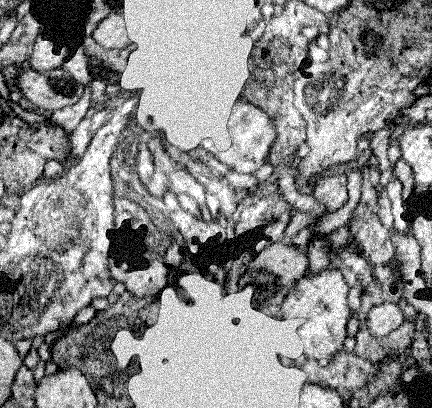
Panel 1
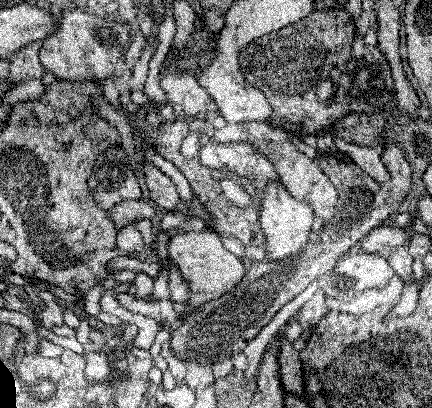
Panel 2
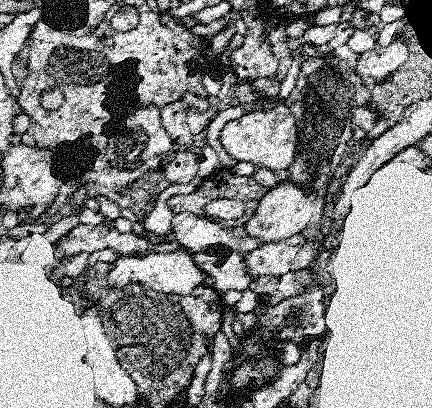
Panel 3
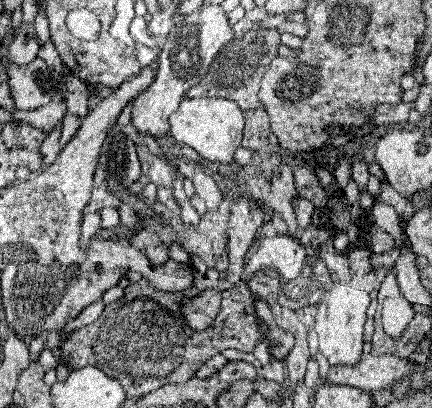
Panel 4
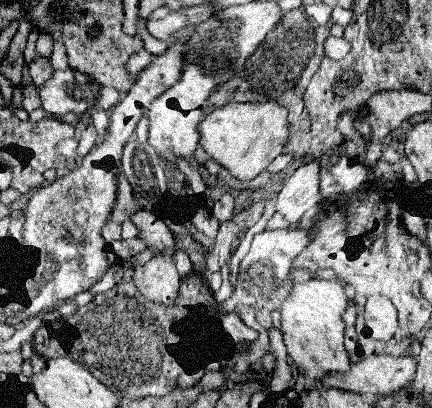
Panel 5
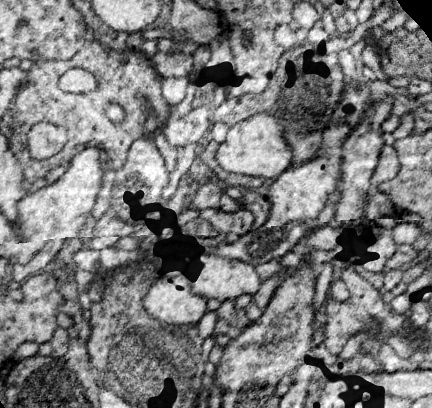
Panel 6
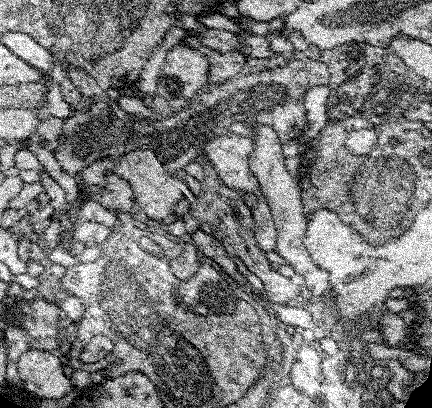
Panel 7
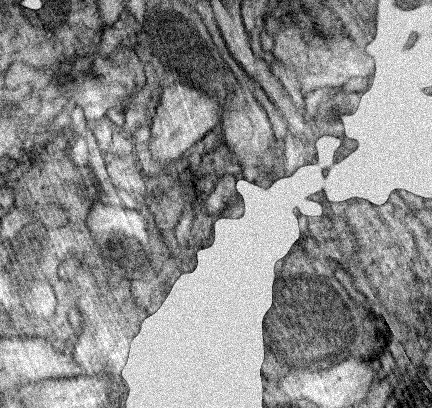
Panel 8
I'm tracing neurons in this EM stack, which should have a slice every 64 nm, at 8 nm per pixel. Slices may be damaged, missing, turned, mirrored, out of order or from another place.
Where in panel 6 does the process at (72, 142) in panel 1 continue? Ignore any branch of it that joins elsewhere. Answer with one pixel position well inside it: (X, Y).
(339, 291)

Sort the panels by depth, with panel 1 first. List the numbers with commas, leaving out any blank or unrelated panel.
1, 4, 5, 6, 8, 3, 2, 7

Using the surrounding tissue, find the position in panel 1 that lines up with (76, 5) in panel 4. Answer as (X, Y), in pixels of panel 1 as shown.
(106, 16)

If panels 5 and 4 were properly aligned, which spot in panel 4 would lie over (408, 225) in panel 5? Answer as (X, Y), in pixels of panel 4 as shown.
(385, 225)

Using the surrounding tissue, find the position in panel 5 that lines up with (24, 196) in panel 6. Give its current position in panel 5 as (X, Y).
(353, 364)

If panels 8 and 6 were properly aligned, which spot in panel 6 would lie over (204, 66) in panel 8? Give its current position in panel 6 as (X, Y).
(306, 133)

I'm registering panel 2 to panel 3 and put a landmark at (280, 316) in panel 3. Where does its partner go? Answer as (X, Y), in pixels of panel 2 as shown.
(349, 194)

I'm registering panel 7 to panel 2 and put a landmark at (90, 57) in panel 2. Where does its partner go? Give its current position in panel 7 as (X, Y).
(327, 376)

